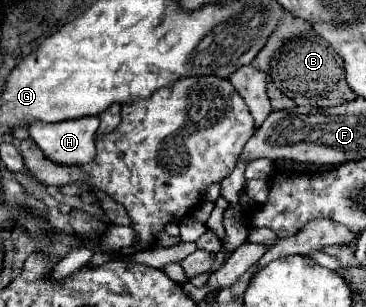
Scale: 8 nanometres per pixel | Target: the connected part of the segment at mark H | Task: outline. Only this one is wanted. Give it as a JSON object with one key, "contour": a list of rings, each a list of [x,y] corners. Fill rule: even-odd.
{"contour":[[[78,118],[58,124],[34,122],[30,126],[30,138],[48,160],[62,166],[84,166],[96,156],[96,130],[98,118]]]}

